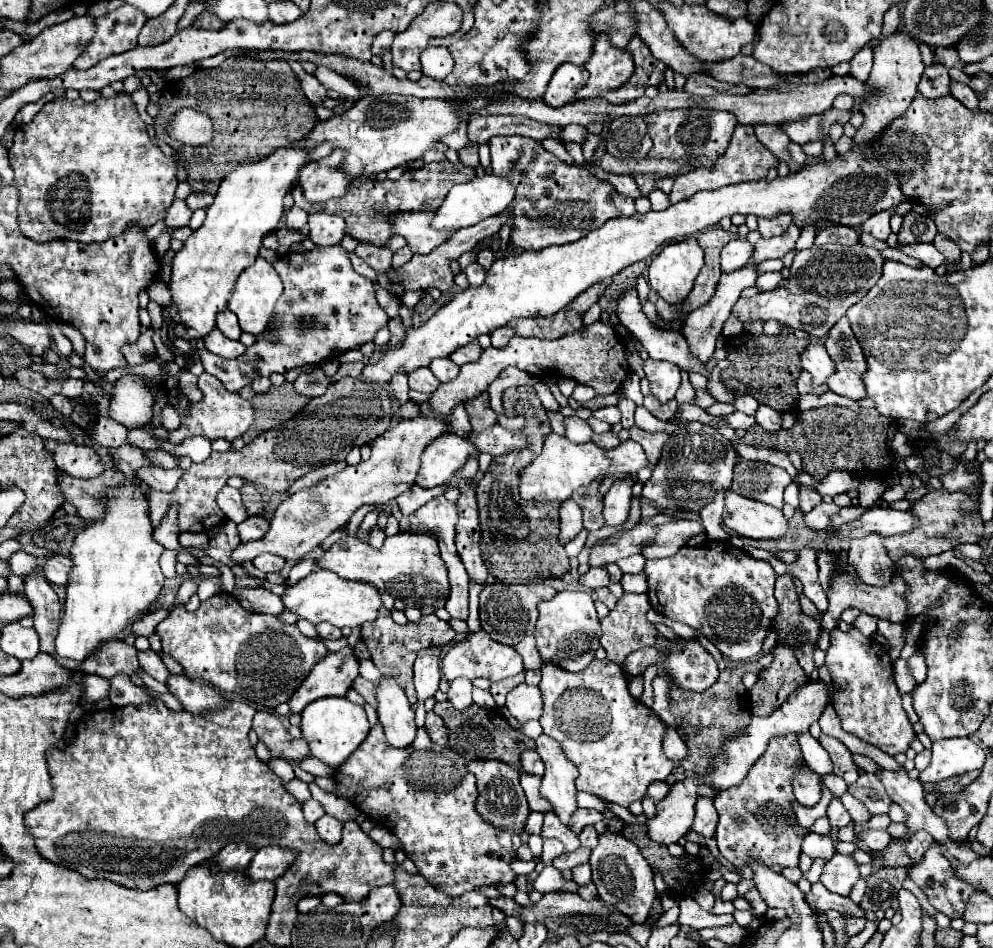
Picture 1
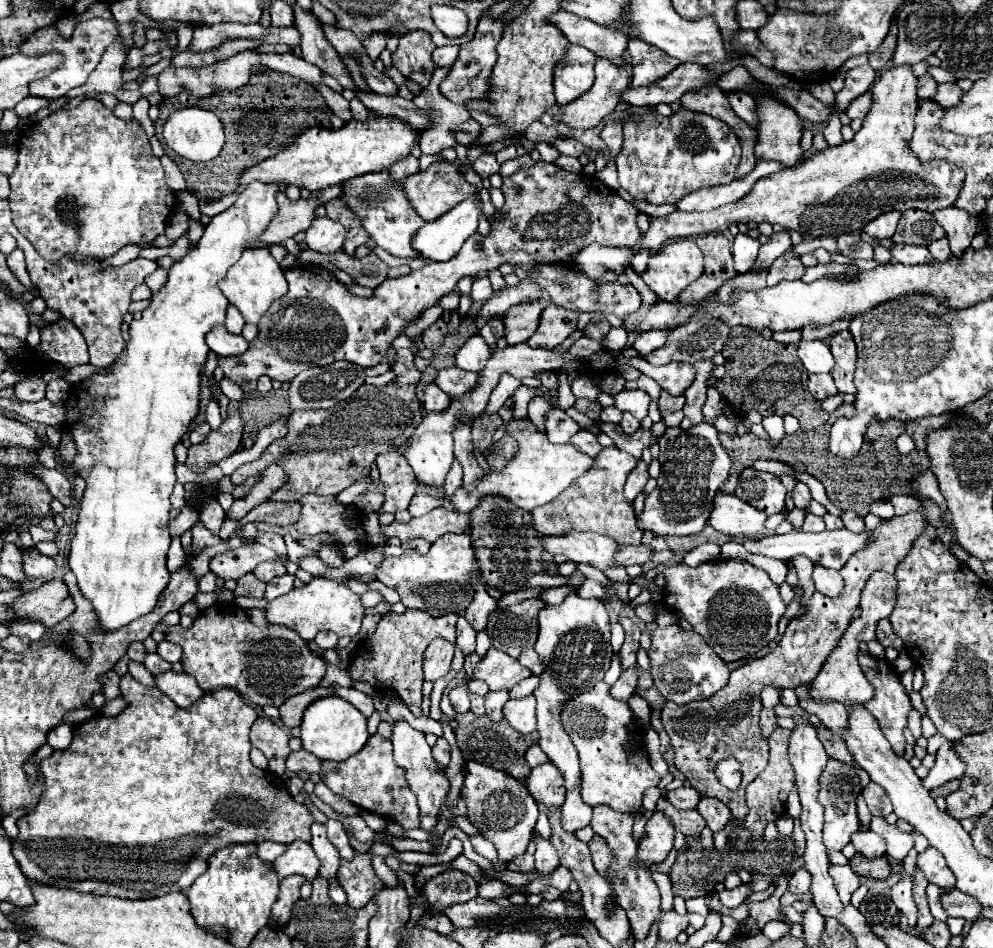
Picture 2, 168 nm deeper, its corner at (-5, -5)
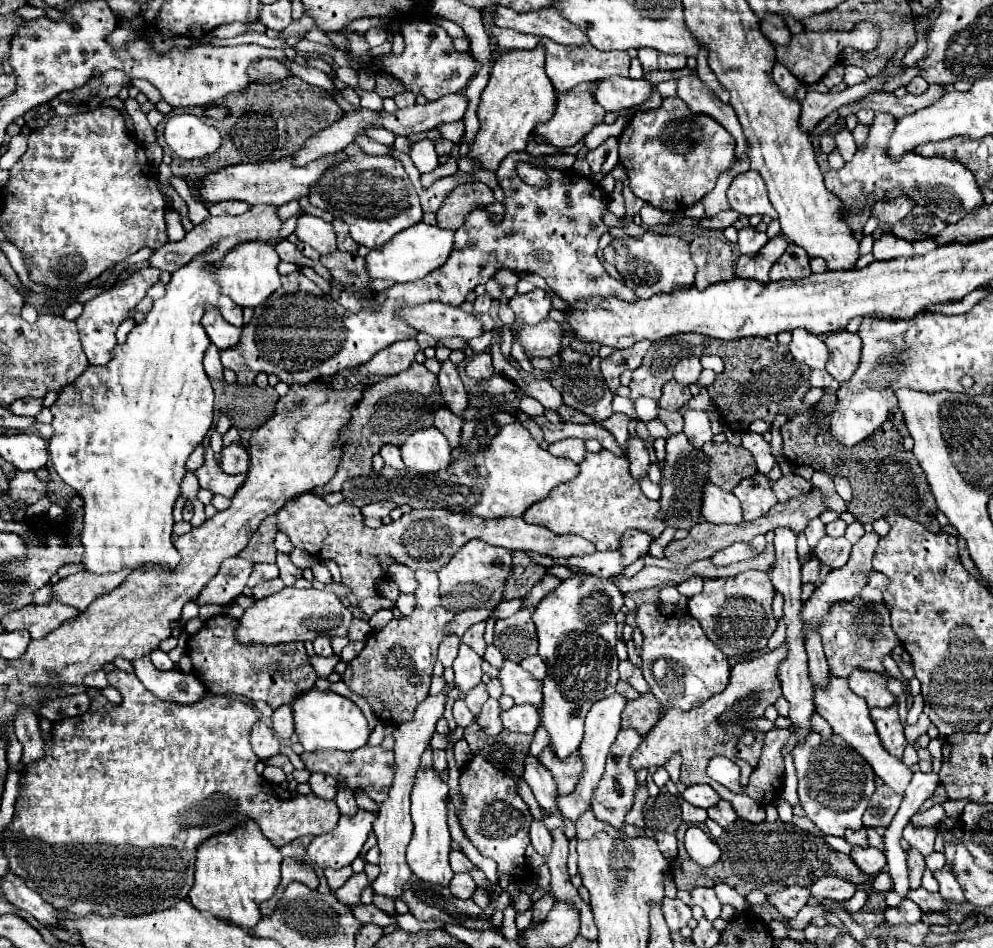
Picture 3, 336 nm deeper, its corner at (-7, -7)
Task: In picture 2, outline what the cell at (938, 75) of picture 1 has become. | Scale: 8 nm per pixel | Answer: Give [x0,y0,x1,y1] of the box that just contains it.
[917,74,937,100]

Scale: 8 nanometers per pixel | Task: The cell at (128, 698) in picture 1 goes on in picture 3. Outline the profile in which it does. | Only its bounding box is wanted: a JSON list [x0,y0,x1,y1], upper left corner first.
[85,670,109,690]

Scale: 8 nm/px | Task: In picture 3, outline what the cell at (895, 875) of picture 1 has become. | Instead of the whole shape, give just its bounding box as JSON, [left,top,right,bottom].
[853,892,887,932]

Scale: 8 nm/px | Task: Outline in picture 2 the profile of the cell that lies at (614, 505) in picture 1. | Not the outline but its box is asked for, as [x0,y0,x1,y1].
[625,460,649,502]

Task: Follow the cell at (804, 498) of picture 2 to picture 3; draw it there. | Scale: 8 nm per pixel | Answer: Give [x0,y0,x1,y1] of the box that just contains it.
[773,474,813,502]

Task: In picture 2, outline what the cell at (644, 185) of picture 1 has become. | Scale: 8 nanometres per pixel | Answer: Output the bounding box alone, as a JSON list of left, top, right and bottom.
[615,108,739,204]

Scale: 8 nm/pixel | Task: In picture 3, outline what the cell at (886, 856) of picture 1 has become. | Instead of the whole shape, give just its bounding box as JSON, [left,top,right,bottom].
[669,820,871,896]

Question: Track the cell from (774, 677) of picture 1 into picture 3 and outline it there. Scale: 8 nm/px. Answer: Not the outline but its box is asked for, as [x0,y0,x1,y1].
[737,730,765,766]

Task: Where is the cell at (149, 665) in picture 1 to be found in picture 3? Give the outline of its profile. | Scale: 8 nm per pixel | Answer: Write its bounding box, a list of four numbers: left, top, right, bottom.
[151,650,175,670]

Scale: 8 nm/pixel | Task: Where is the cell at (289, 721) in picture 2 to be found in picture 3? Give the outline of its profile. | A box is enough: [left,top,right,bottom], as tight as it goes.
[271,704,295,740]

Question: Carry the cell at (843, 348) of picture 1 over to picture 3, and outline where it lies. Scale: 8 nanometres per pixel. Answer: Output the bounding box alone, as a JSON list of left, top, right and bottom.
[825,330,861,382]

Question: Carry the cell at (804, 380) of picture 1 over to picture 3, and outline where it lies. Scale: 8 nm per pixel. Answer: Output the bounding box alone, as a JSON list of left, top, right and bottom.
[809,370,839,390]

